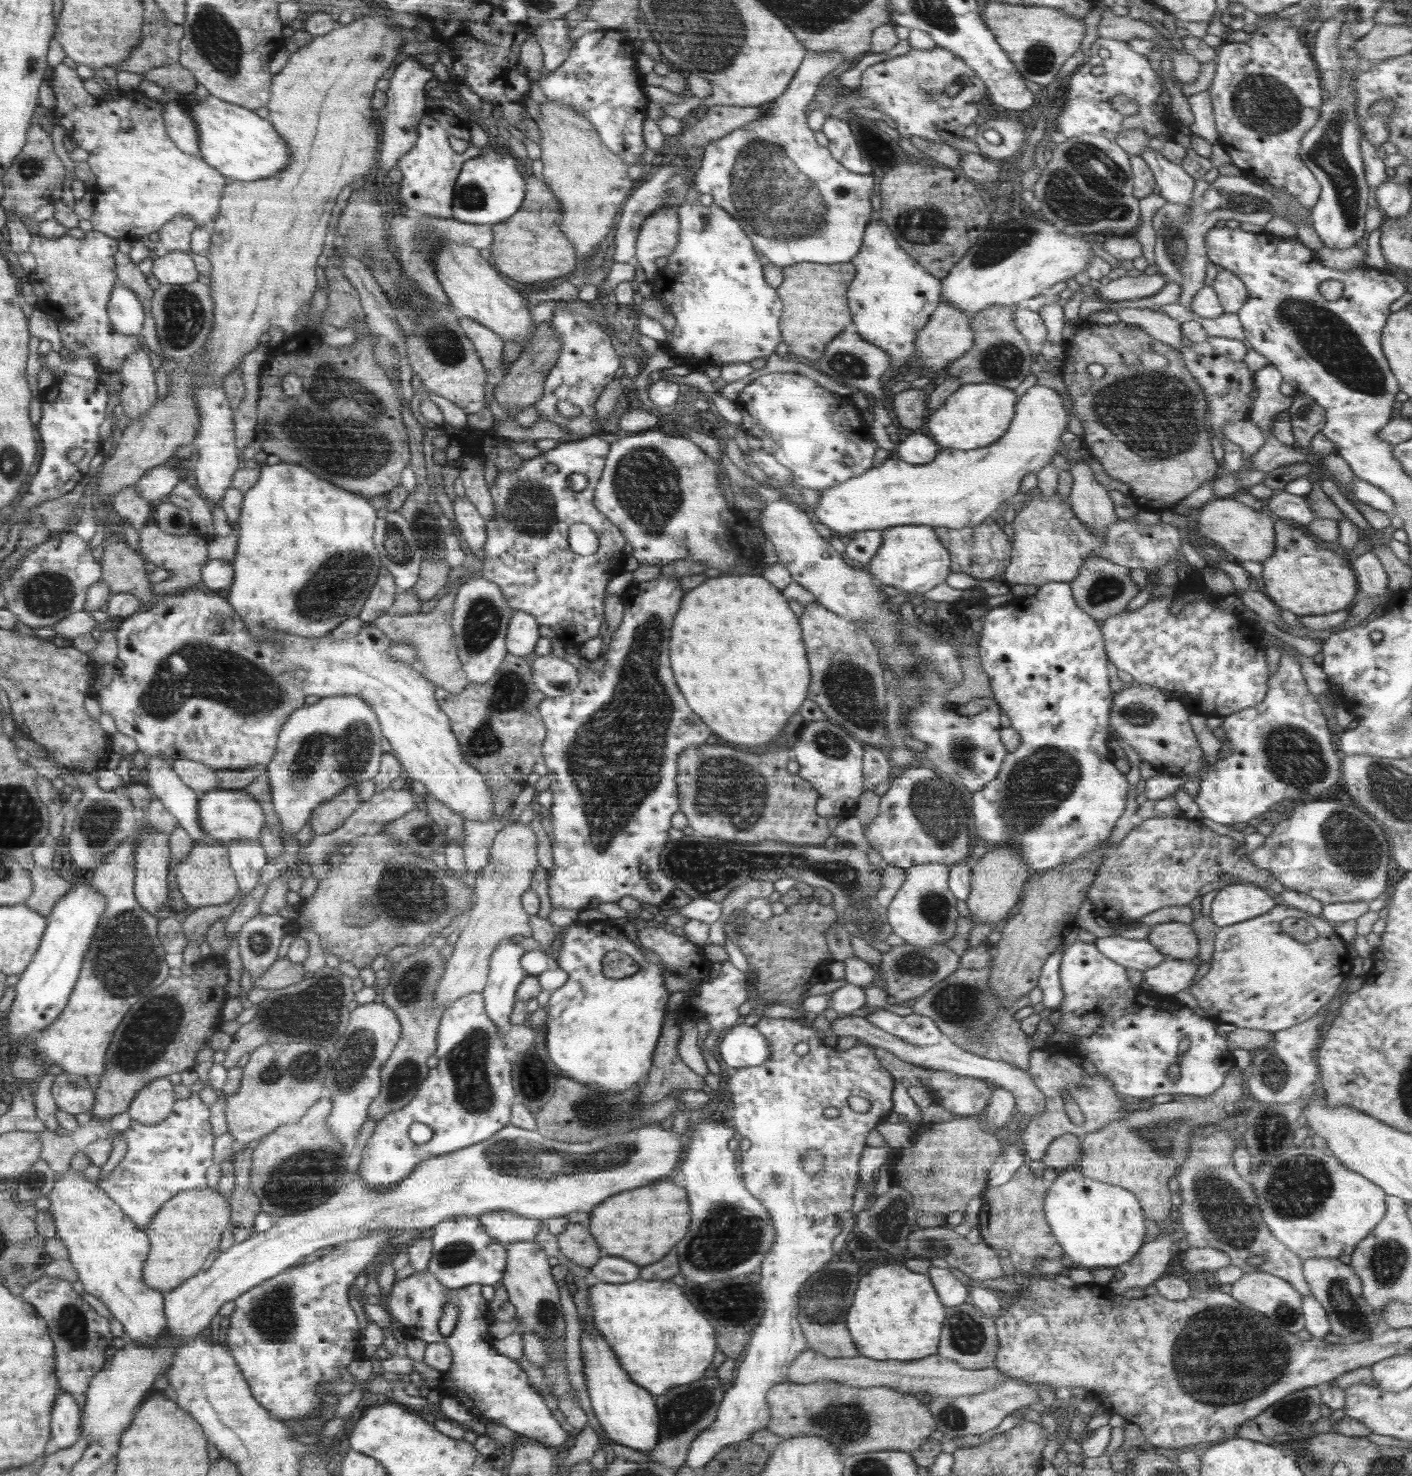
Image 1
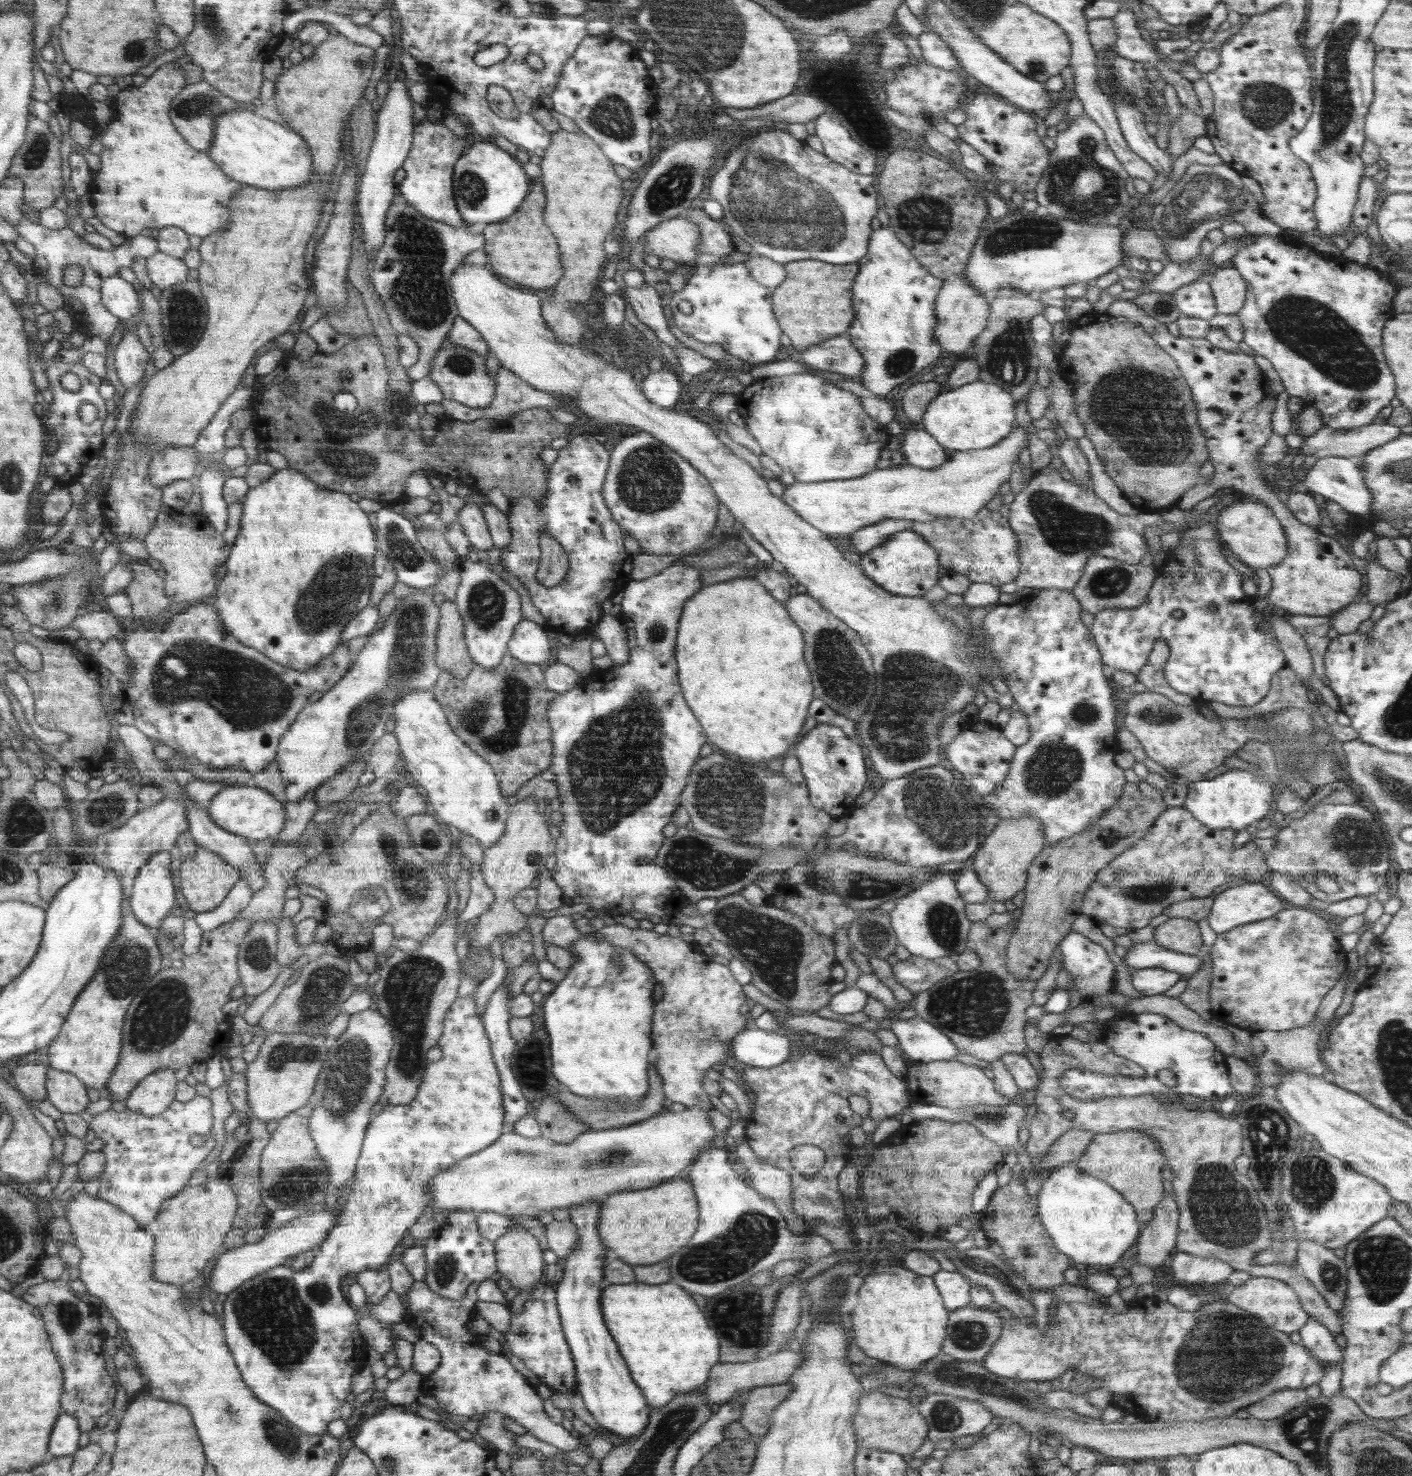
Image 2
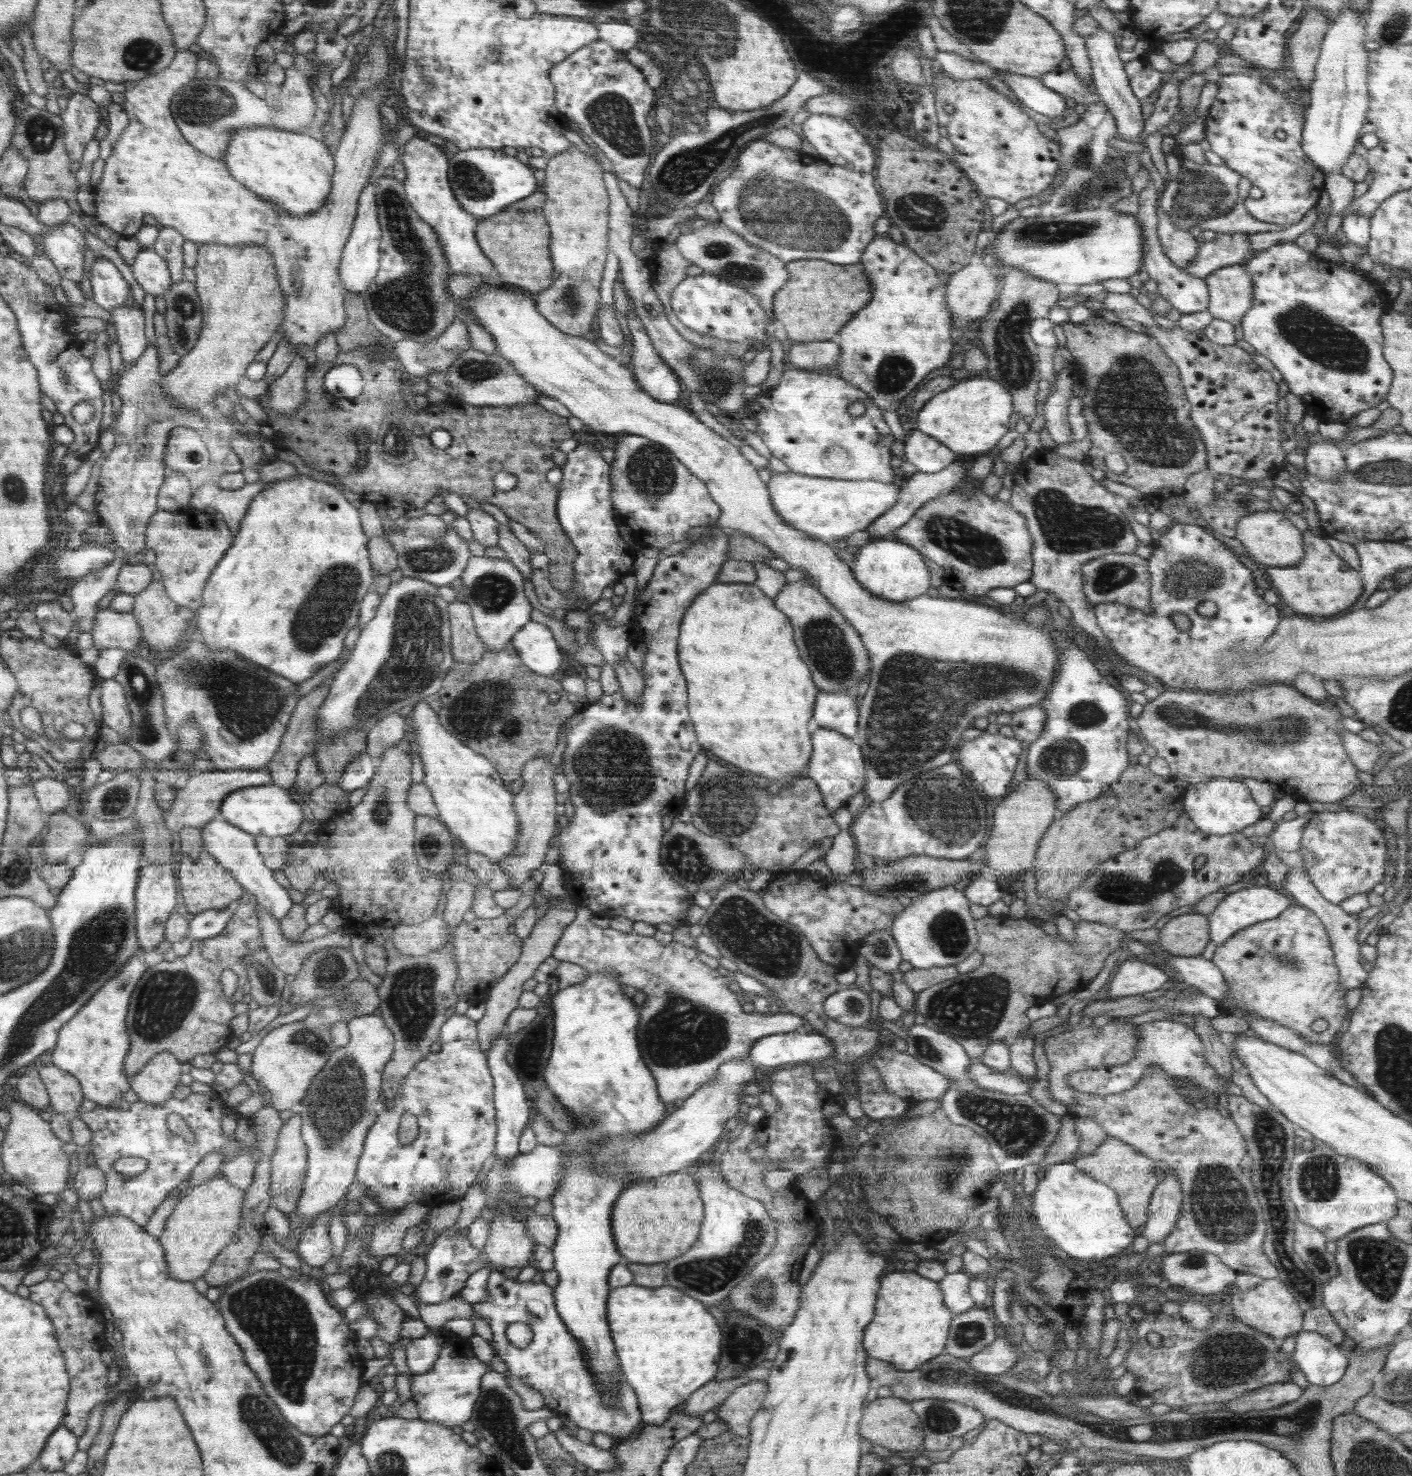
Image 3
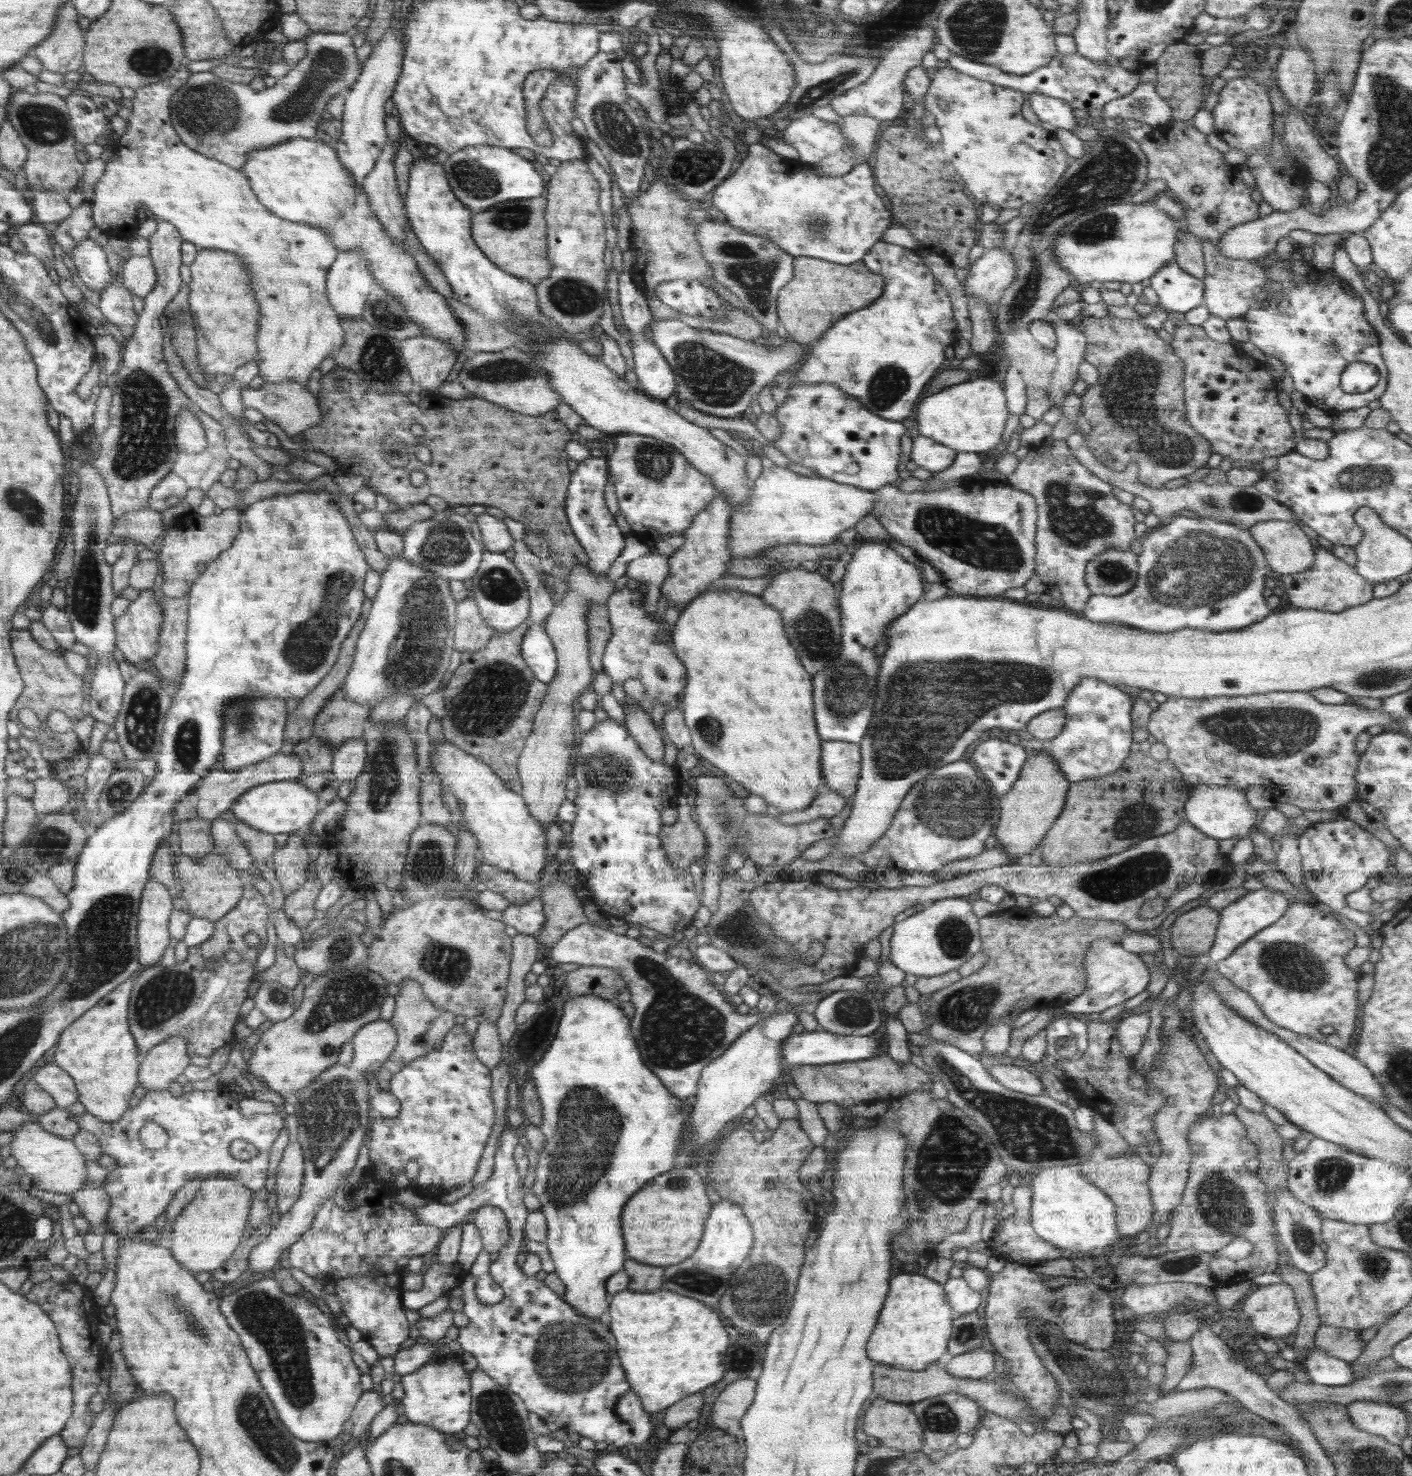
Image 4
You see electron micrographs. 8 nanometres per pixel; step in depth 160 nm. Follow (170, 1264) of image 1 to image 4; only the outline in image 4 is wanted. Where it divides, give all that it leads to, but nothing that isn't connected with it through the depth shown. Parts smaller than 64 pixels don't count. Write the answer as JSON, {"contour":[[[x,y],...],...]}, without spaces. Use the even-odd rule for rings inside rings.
{"contour":[[[210,1176],[201,1182],[194,1200],[176,1217],[171,1233],[173,1258],[190,1273],[212,1272],[221,1268],[242,1242],[246,1226],[250,1226],[250,1210],[260,1190],[252,1190],[236,1177]]]}

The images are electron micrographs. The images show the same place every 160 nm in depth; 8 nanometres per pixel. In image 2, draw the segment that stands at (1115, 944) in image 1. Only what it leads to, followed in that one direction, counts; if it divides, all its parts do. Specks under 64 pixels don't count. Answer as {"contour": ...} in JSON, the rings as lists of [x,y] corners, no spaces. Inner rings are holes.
{"contour":[[[1156,941],[1134,943],[1126,950],[1119,950],[1124,964],[1131,970],[1161,968],[1179,972],[1182,976],[1192,976],[1202,966],[1200,953],[1187,955],[1160,946]]]}

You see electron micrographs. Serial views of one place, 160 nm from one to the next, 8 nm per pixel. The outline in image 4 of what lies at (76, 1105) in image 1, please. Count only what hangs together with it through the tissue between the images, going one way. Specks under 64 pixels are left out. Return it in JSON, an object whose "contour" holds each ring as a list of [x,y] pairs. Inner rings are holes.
{"contour":[[[56,1063],[40,1065],[33,1079],[55,1100],[56,1106],[66,1109],[78,1102],[79,1094],[73,1077]]]}

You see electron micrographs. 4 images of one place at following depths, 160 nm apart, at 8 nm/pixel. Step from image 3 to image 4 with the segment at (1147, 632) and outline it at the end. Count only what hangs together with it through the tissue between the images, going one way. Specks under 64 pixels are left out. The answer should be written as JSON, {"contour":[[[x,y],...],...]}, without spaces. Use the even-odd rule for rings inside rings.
{"contour":[[[1173,516],[1168,524],[1144,535],[1142,552],[1137,556],[1138,580],[1132,590],[1122,596],[1091,595],[1083,616],[1092,622],[1115,622],[1151,632],[1173,632],[1176,629],[1194,628],[1224,632],[1240,630],[1260,622],[1273,612],[1262,595],[1266,576],[1274,574],[1267,565],[1263,550],[1251,538],[1250,528],[1199,516],[1200,519]]]}

